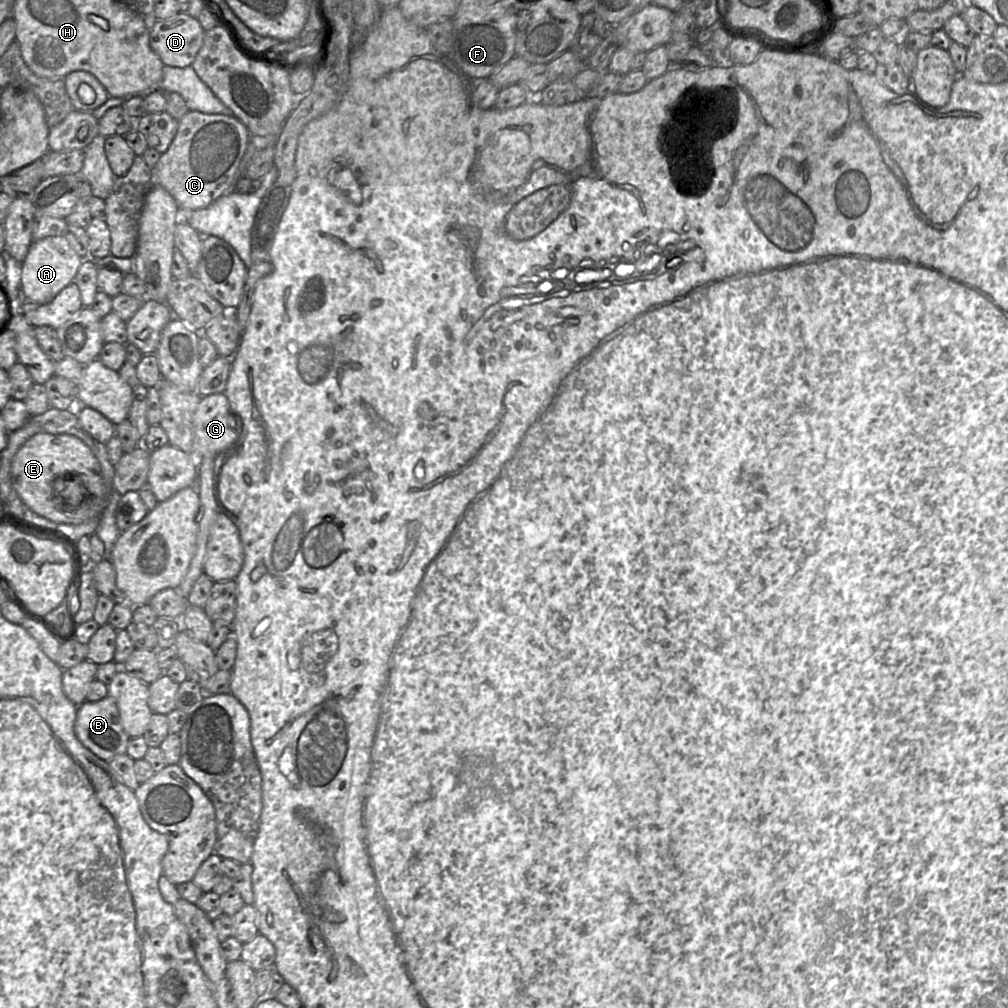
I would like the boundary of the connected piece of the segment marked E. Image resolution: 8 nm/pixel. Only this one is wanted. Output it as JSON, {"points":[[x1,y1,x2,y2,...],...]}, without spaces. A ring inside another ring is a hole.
{"points":[[45,432,29,438,15,454,12,461,12,488,32,511,59,524,81,524,91,518,100,518,109,502,110,493,98,459,80,438],[65,476,67,479,81,479,87,487,85,498,79,505,64,503,53,490,53,481]]}

